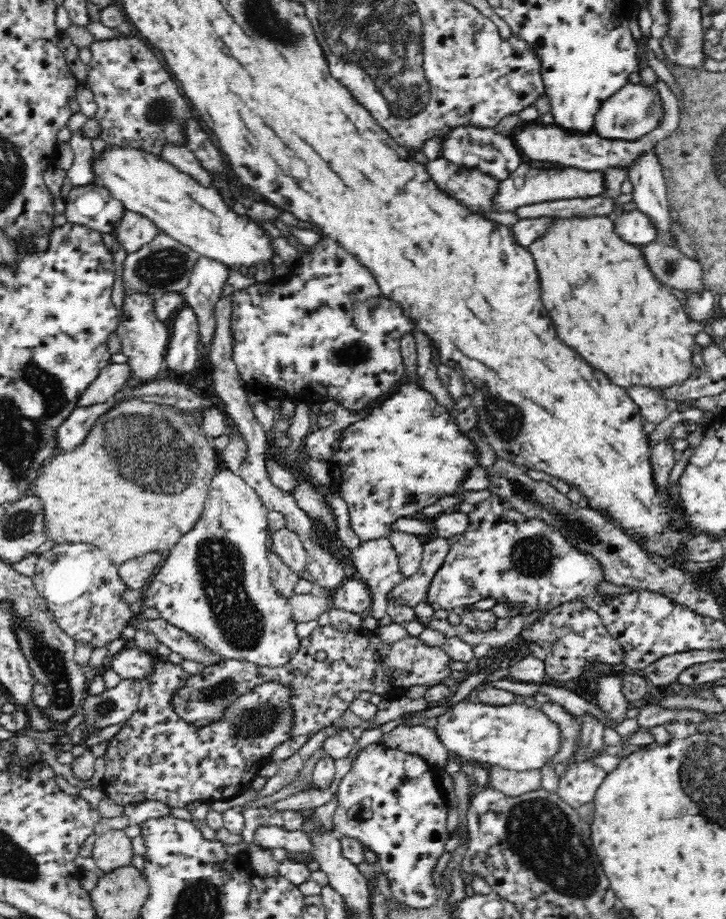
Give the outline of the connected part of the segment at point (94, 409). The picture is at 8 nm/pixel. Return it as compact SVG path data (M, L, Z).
M111 400L84 408L76 407L72 410L66 420L56 428L55 448L57 451L65 452L76 448L86 438L98 416L112 405Z

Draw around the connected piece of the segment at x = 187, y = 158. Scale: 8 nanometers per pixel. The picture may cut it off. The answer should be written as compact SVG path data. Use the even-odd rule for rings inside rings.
M166 142L160 156L178 168L180 172L194 178L201 186L212 187L213 176L202 168L202 165L198 163L194 154L187 149L185 144L181 146L176 142Z

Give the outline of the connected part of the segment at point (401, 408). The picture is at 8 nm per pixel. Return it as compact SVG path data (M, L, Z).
M407 382L402 384L394 394L390 394L384 402L380 399L374 402L372 406L364 412L364 418L346 426L340 435L337 436L338 450L332 452L328 460L328 464L331 470L332 484L338 488L339 495L343 498L344 502L348 505L349 516L351 522L351 528L361 540L366 538L386 537L392 532L392 523L397 518L412 517L418 512L430 506L445 496L450 496L459 491L461 480L466 476L466 472L470 467L478 465L478 450L476 445L468 437L468 434L464 434L460 431L458 424L456 424L455 416L449 413L449 409L444 405L441 405L428 391L420 387L416 383Z

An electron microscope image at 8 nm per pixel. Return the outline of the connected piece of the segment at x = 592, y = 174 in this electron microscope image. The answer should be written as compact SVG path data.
M522 163L506 180L499 183L492 195L492 207L498 213L513 212L520 206L567 200L590 199L606 194L607 181L604 171L580 170L567 168L532 168L532 165Z

